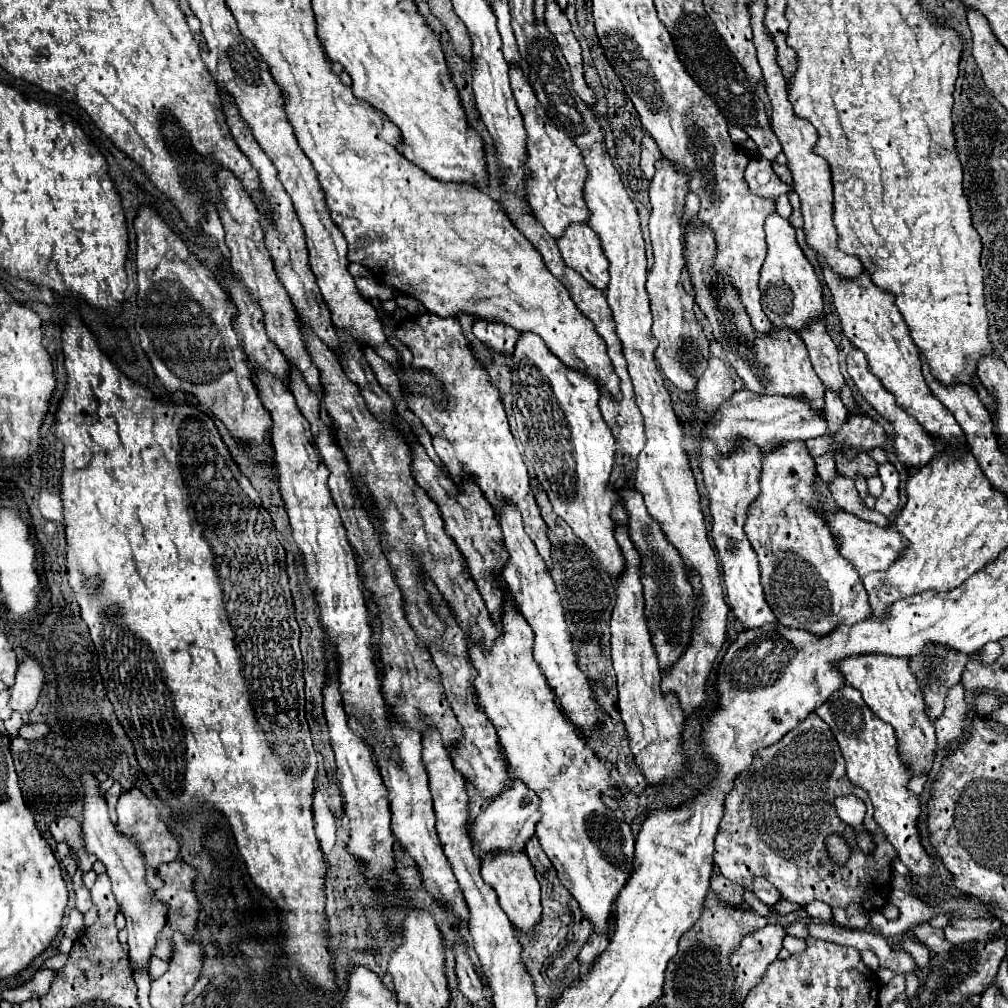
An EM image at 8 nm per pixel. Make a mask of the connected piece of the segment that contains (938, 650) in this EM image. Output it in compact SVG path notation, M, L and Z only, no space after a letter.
M928 647L928 651L910 659L908 665L920 683L928 719L938 721L944 715L948 691L960 683L960 675L968 660L968 655L952 651L952 647Z

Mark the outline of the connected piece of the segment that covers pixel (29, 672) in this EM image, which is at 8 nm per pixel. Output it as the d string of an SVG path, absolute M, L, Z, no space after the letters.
M32 659L24 661L18 667L16 683L10 689L10 693L12 693L12 697L10 697L12 711L30 713L38 703L38 695L40 695L42 685L44 685L44 673L42 673L40 665Z

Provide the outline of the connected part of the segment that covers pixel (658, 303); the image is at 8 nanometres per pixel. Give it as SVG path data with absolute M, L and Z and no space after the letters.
M660 159L656 163L656 175L650 187L650 241L654 249L654 265L648 271L646 291L650 297L650 309L654 315L652 335L660 341L654 351L656 363L662 373L680 389L694 391L700 373L708 367L708 337L694 315L694 297L684 287L684 245L682 245L682 229L680 217L684 209L684 197L688 193L688 175L676 173L668 159Z

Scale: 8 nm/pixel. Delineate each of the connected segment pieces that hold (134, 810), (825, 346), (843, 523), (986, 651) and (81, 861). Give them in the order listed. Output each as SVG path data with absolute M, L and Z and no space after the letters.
M130 789L130 791L122 793L120 799L118 799L118 805L116 805L116 811L118 811L116 831L124 833L124 835L130 835L130 839L134 839L138 843L138 847L144 855L144 861L146 861L146 883L148 883L148 889L154 893L162 887L162 881L156 877L158 865L174 861L178 857L180 845L178 845L176 837L168 831L168 827L162 823L156 805L142 791Z
M816 323L816 325L808 327L806 331L802 329L800 333L804 333L800 337L808 347L810 361L814 365L816 375L820 377L820 381L824 383L826 389L840 393L846 383L844 383L842 373L838 371L838 349L836 349L834 341L830 339L830 335L826 333L826 325Z
M820 511L822 517L826 519L832 537L838 541L838 551L840 555L844 555L844 559L848 559L854 569L858 571L860 577L872 573L872 571L886 571L894 559L898 559L900 551L904 551L906 547L906 539L902 539L902 535L896 531L894 525L890 527L878 527L874 523L866 523L862 519L858 519L856 515L844 513L844 511Z
M989 642L980 650L984 664L992 664L1001 654L1002 647L998 642Z
M60 817L50 825L50 835L54 837L54 841L64 841L70 851L72 857L78 863L78 869L82 873L88 873L92 869L92 865L96 863L96 857L90 855L84 847L84 841L80 837L80 823L74 817Z

